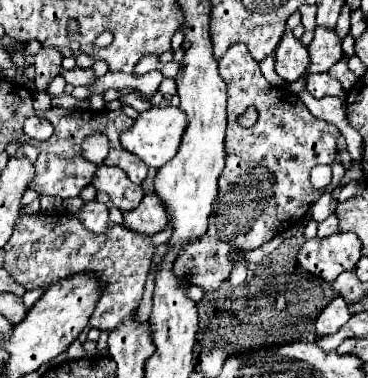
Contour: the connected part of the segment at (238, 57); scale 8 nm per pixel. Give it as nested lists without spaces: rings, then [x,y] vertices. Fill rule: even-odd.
[[[235,43],[225,57],[219,59],[219,73],[229,91],[225,167],[219,177],[219,195],[209,215],[209,229],[205,235],[189,243],[173,263],[181,281],[197,285],[203,291],[215,291],[227,279],[233,269],[229,259],[231,251],[241,249],[247,253],[301,223],[309,207],[325,191],[333,191],[345,175],[343,165],[335,161],[335,141],[341,135],[339,129],[313,117],[303,101],[291,91],[269,85],[243,43]],[[249,105],[257,107],[259,119],[251,129],[243,129],[237,123],[237,115]],[[321,163],[333,167],[333,179],[325,189],[315,189],[309,181],[309,171]]]

